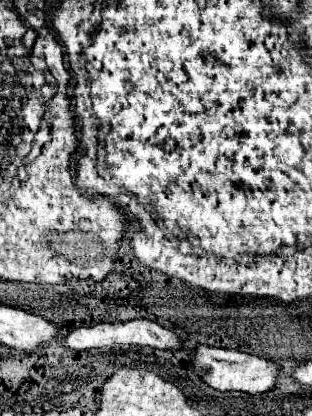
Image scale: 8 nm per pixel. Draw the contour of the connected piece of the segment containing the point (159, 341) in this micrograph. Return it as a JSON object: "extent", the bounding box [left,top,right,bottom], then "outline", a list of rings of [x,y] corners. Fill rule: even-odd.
{"extent":[64,319,182,351],"outline":[[[134,319],[134,321],[124,321],[124,323],[98,323],[94,327],[76,327],[64,337],[64,345],[70,347],[72,351],[86,351],[94,347],[114,347],[114,345],[140,345],[140,347],[156,347],[156,349],[182,349],[180,337],[150,321],[150,319]]]}

